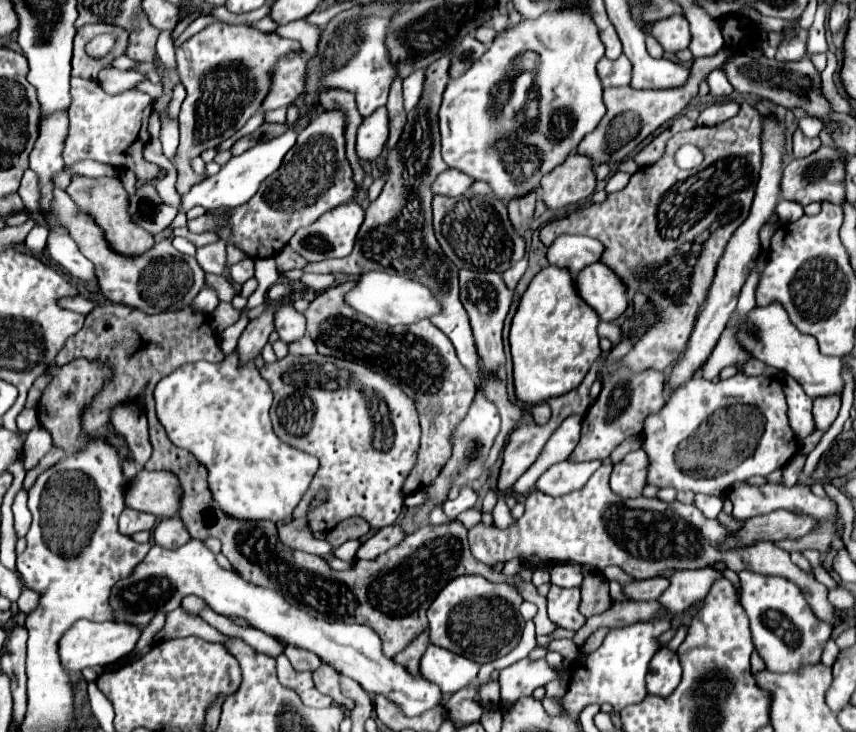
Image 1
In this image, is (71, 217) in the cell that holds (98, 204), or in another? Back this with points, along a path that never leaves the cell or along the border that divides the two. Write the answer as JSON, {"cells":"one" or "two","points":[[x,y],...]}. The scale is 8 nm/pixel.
{"cells":"two","points":[[65,190],[70,195],[70,198],[74,200],[75,205],[81,208],[82,212],[85,212],[98,224],[110,248],[120,255]]}

